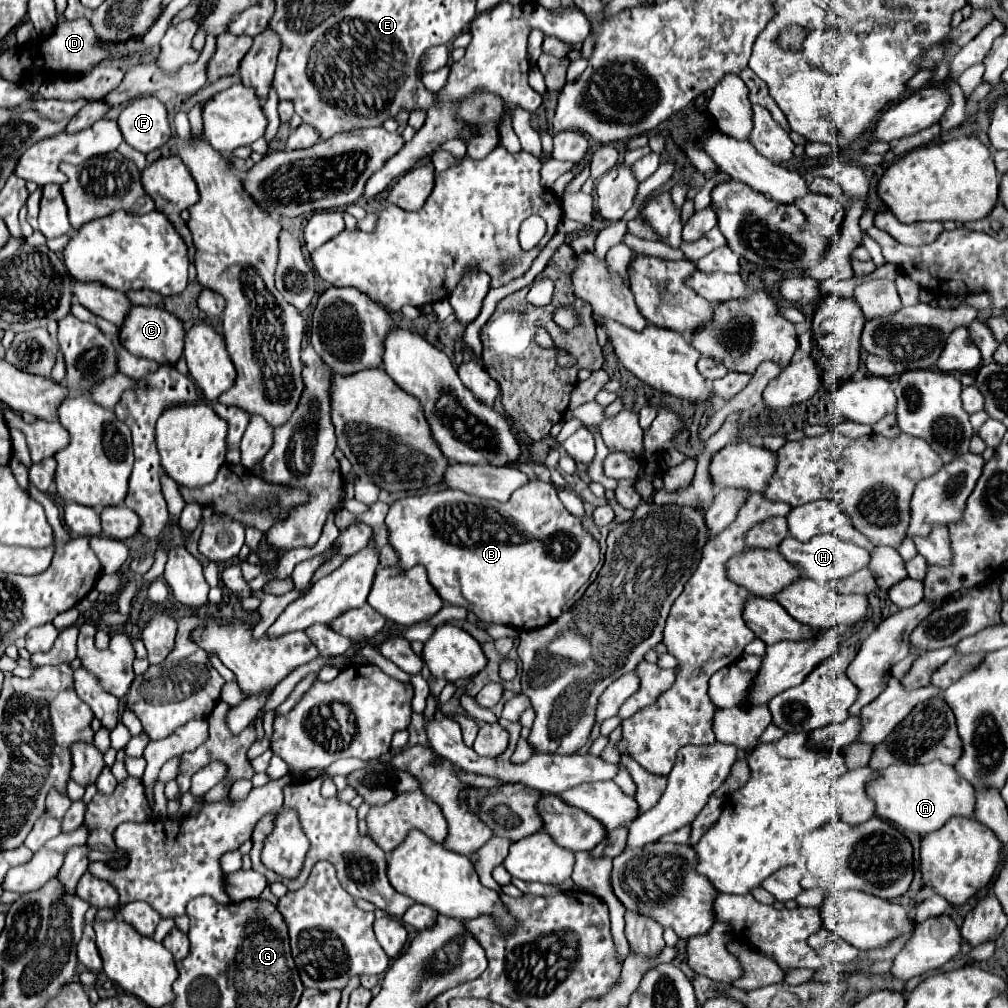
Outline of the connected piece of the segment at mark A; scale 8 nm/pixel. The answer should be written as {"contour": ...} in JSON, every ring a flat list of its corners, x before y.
{"contour":[[932,761,926,765,892,765,890,769,882,769,878,771,880,777,870,781,870,797,876,803,876,815,884,821,890,821,894,825,898,825,904,831,912,831,918,835,928,835,932,831,938,831,950,817,974,817,974,803,976,803,976,791,974,787,956,773,956,769,952,765,940,763,940,761]]}

